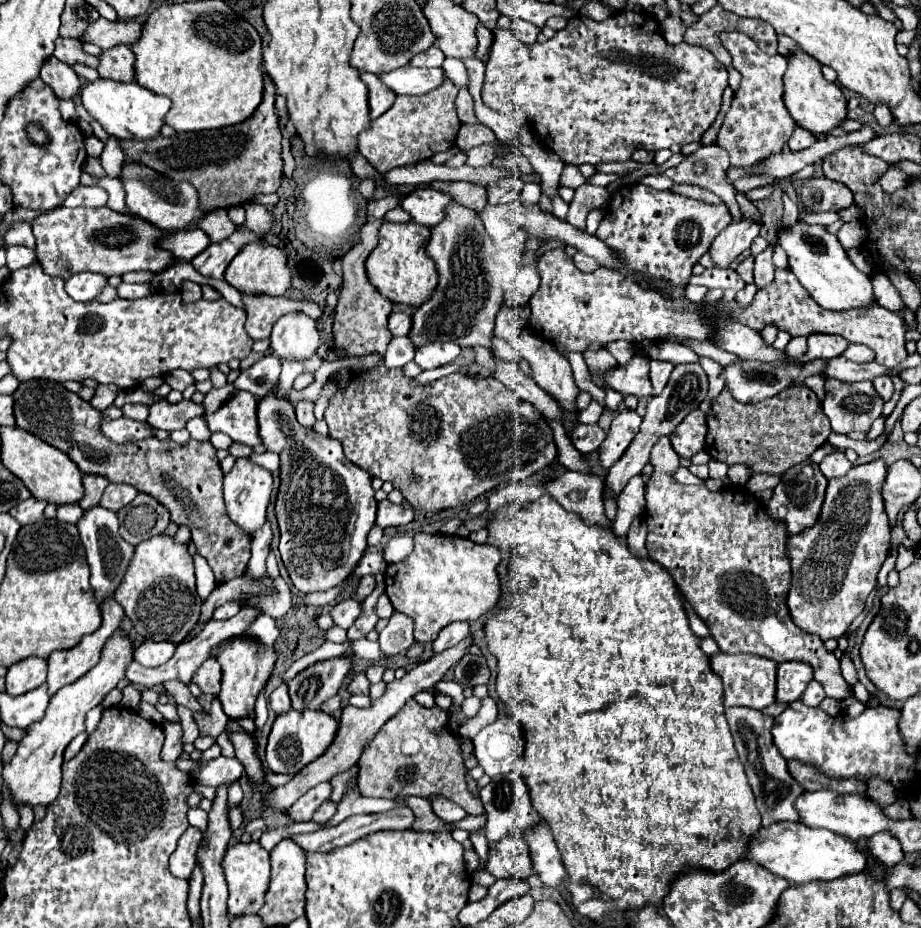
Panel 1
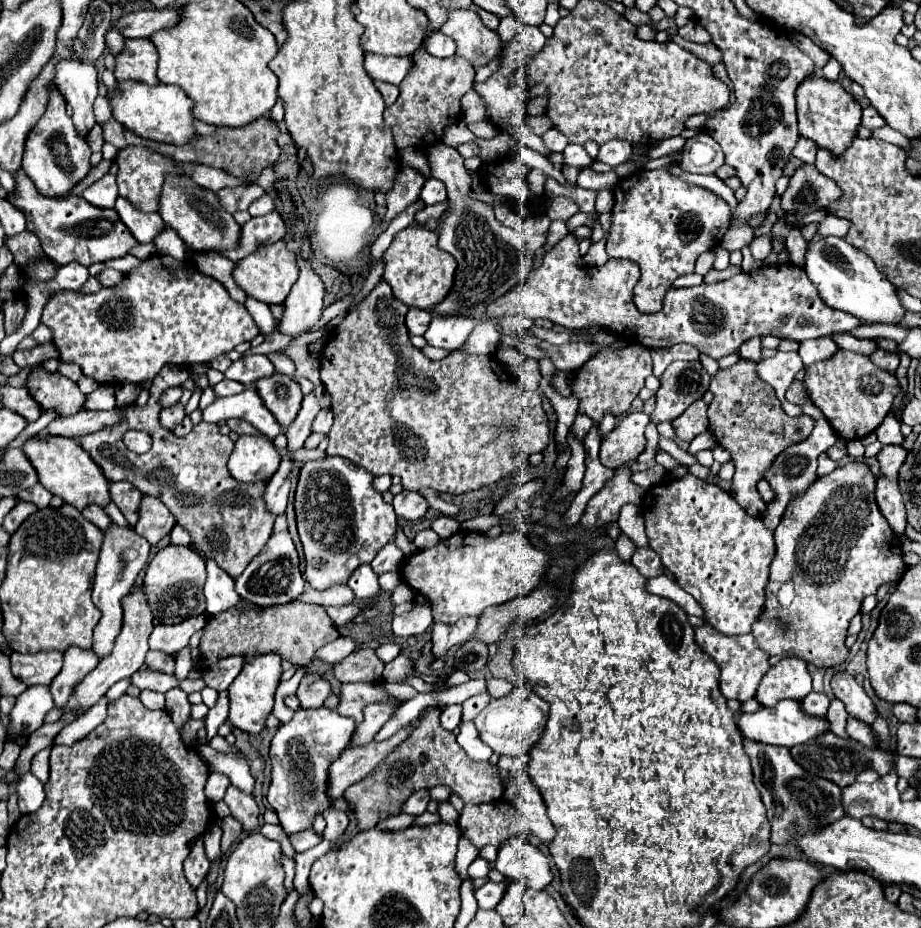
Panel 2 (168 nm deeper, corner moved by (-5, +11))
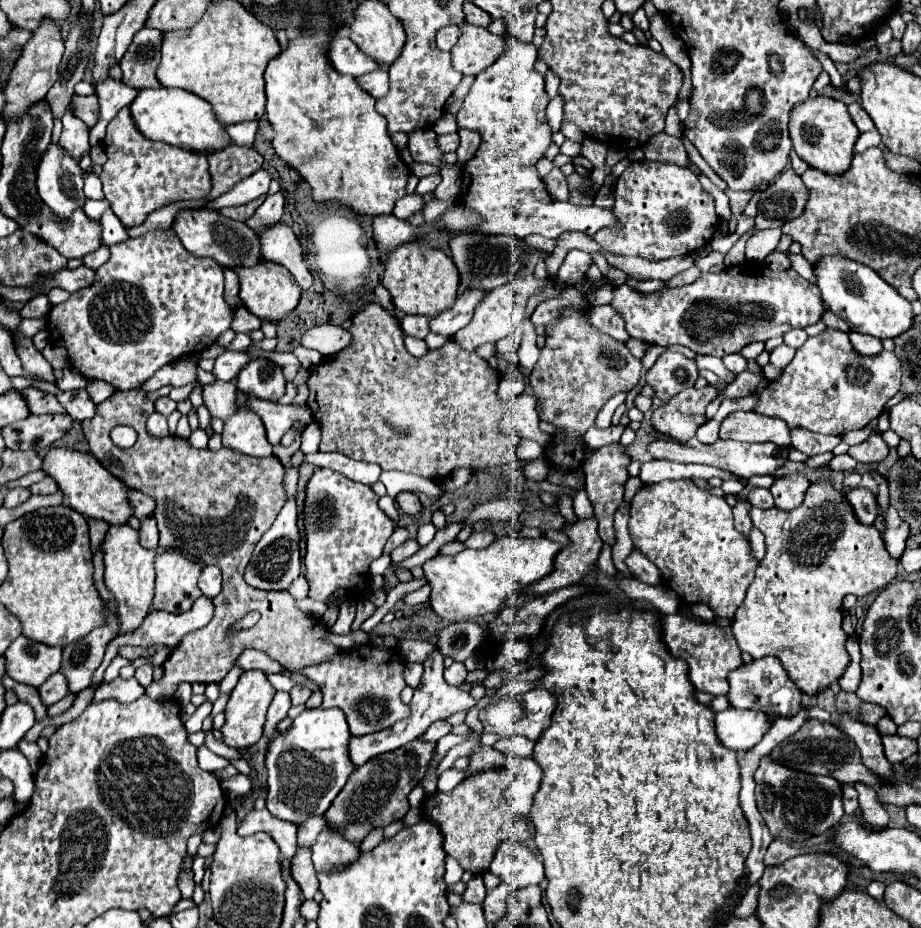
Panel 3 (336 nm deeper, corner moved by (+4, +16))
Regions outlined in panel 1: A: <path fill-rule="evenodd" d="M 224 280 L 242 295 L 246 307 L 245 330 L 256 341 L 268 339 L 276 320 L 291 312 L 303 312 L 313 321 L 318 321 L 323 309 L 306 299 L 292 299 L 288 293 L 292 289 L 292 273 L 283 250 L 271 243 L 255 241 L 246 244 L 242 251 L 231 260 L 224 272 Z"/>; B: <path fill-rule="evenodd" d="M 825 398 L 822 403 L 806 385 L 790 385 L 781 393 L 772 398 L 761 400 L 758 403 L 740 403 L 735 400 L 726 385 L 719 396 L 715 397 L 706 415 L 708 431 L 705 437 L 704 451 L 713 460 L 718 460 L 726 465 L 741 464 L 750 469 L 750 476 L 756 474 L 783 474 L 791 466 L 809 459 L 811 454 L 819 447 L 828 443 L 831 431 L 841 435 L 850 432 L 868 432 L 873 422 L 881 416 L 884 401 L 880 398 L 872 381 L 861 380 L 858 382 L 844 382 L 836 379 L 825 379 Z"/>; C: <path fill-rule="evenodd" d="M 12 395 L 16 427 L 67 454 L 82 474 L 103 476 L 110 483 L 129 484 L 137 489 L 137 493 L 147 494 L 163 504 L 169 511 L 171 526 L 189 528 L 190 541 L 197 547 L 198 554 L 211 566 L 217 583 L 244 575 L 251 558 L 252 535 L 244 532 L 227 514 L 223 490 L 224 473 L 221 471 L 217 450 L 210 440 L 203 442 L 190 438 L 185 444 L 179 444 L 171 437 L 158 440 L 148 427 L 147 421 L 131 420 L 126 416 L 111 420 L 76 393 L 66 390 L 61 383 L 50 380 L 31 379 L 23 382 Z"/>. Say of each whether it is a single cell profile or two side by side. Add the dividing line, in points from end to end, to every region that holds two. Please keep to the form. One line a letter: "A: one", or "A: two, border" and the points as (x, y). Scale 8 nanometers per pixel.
A: two, border (241, 294), (275, 296), (286, 294)
B: two, border (822, 403), (821, 406), (832, 430)
C: two, border (103, 415), (98, 423), (98, 429), (117, 443), (134, 441), (150, 435), (153, 436)

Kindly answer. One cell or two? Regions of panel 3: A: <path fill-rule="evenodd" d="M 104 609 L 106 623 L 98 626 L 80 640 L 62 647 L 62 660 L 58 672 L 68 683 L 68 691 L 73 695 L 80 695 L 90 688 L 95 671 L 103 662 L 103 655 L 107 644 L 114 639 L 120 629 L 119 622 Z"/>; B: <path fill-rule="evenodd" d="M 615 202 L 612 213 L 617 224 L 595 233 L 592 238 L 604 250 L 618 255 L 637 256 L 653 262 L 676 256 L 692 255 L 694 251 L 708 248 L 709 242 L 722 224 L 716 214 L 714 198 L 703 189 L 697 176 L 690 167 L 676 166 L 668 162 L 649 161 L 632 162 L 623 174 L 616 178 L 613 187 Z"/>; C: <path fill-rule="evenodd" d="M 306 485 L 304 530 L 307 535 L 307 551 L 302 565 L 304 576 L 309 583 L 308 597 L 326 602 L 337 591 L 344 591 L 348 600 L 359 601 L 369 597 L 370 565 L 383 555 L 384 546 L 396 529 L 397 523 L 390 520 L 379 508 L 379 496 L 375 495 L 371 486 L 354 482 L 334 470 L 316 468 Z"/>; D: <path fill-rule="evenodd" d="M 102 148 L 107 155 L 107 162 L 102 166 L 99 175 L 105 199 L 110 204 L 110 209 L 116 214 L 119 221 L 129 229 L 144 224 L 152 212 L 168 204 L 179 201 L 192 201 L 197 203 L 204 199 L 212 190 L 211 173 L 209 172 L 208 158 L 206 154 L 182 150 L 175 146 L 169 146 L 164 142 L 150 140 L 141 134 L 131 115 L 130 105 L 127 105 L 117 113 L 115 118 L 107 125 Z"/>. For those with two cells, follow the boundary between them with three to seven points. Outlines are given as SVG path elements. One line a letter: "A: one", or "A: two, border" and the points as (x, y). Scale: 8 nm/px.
A: one
B: one
C: one
D: one

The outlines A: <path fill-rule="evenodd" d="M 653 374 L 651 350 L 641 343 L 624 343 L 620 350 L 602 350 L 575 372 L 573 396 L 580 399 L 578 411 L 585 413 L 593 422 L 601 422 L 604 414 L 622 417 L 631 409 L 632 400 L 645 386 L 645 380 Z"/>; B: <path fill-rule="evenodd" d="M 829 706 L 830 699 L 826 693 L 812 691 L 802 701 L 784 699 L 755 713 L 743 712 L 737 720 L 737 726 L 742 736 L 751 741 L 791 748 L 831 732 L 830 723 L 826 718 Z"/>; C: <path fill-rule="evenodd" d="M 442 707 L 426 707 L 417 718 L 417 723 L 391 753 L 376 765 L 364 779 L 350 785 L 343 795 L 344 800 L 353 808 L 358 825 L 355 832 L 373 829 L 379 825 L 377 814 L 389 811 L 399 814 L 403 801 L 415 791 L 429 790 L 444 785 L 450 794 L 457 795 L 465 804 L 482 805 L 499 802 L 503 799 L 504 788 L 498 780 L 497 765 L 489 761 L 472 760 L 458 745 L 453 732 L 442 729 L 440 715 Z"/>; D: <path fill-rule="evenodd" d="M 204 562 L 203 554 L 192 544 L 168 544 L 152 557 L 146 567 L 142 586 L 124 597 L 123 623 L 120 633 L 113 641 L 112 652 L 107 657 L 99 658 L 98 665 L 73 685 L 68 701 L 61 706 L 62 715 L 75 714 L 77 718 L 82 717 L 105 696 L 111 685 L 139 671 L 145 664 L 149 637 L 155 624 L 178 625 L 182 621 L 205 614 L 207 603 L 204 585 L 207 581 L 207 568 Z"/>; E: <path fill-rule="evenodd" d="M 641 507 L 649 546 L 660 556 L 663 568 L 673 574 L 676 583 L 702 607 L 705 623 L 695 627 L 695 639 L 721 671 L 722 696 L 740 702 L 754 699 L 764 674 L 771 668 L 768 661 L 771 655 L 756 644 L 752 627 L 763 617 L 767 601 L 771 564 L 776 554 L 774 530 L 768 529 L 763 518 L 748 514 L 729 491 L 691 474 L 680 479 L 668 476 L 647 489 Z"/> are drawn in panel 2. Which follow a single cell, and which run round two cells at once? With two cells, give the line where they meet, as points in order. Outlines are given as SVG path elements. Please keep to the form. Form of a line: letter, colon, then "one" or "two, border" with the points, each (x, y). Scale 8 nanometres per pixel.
A: one
B: two, border (801, 701), (801, 706), (810, 714), (825, 716)
C: one
D: two, border (141, 587), (146, 604), (152, 612), (152, 622), (154, 624)
E: two, border (705, 622), (708, 622), (724, 635), (751, 634)

